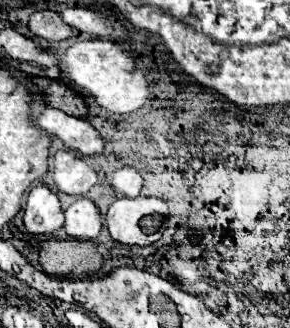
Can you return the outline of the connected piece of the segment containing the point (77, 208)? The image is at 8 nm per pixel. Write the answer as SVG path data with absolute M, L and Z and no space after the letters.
M79 197L67 211L65 211L65 231L77 239L95 239L101 231L101 213L99 207L87 199Z

